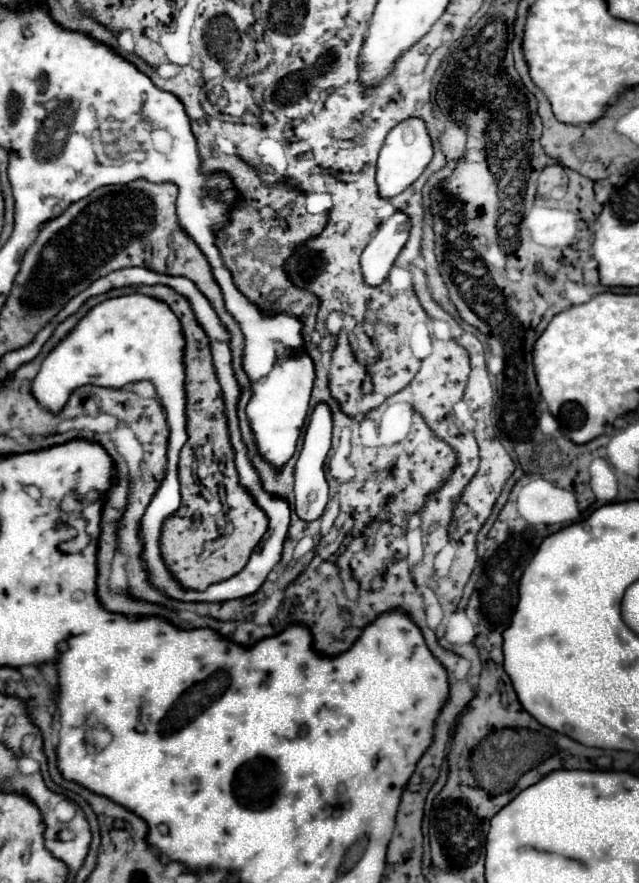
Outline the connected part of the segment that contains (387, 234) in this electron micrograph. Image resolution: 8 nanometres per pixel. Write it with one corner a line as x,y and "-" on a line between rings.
394,213
378,231
362,253
362,277
366,285
378,287
386,281
390,267
394,265
400,249
408,241
410,219
404,213

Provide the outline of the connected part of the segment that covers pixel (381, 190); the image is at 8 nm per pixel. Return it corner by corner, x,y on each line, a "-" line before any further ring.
406,119
400,125
396,125
388,133
384,147
380,149
380,157
378,157
378,165
376,165
378,195
384,199
392,199
392,197
400,195
408,185
412,185
422,175
422,171
426,169
430,159
432,159
432,139
426,131
424,121

